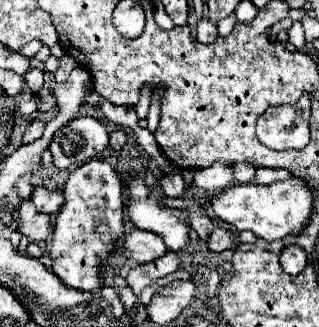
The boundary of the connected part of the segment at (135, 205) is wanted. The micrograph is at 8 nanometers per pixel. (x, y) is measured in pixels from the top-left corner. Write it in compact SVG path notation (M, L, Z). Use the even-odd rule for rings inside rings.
M129 177L129 217L135 227L151 231L163 237L169 251L181 251L189 245L189 217L183 209L167 207L157 199L141 181L141 177Z

